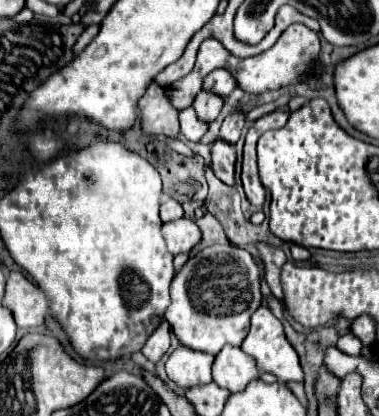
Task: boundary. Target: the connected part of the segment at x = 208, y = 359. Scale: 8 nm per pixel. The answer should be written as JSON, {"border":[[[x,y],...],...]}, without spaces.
{"border":[[[179,346],[167,360],[167,376],[181,388],[193,388],[209,384],[213,358],[207,352],[195,352],[187,346]]]}

